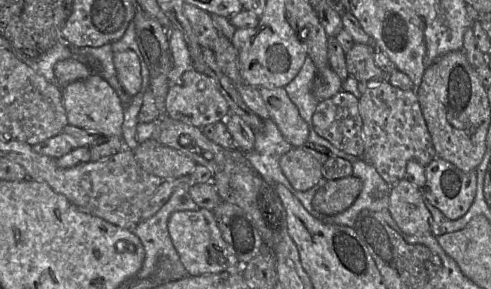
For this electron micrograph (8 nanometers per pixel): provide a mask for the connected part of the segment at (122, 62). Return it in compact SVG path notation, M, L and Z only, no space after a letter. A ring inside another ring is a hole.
M132 50L113 53L117 79L129 96L136 95L142 86L141 65L137 54Z

